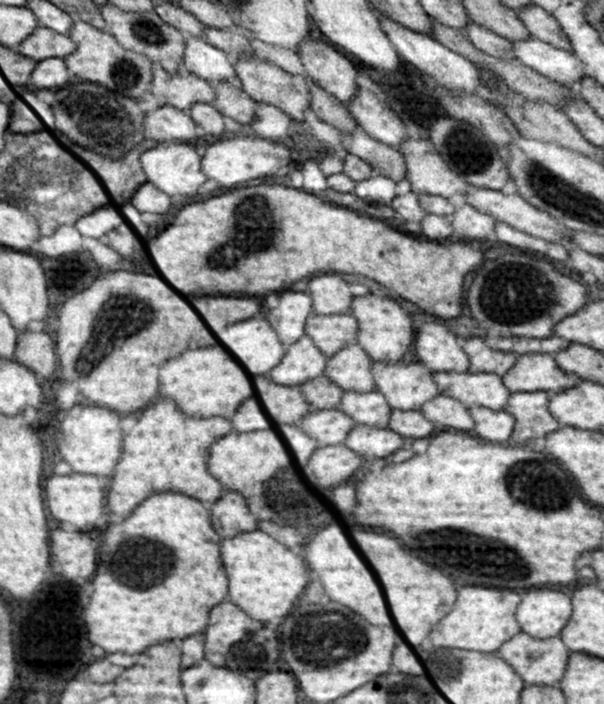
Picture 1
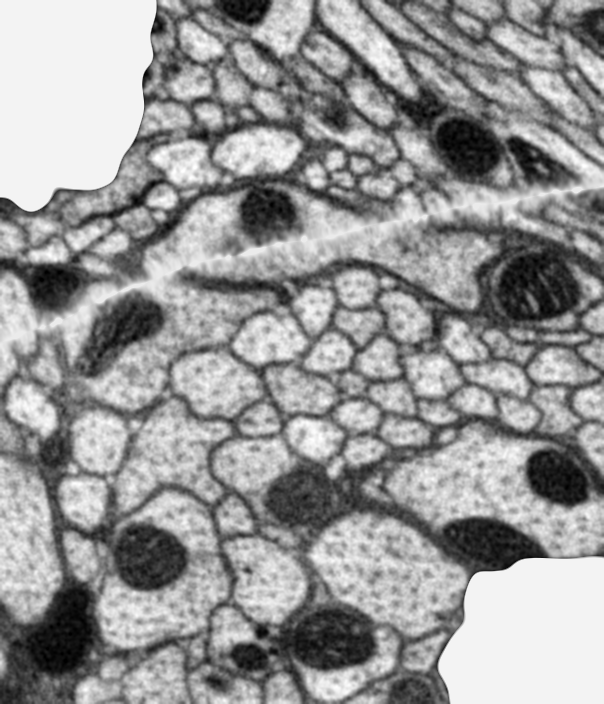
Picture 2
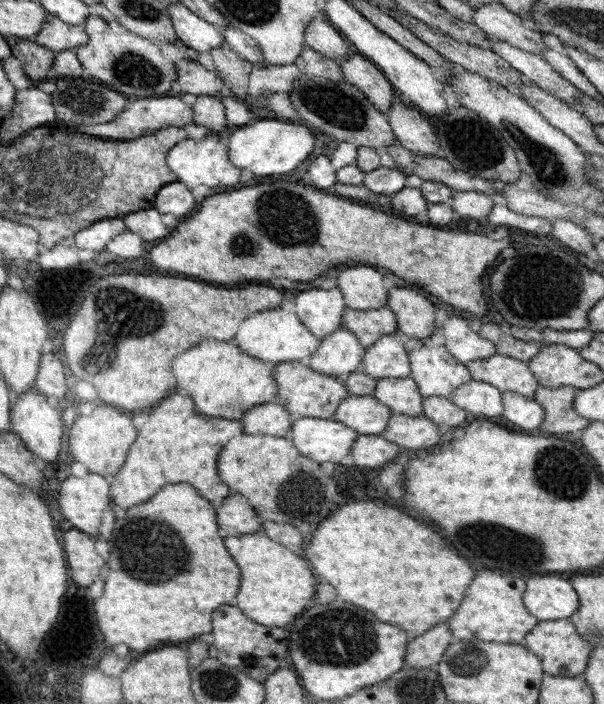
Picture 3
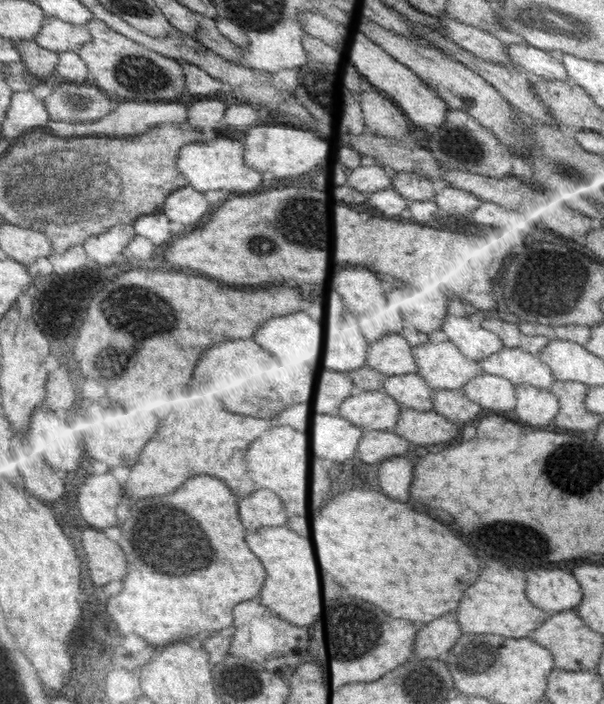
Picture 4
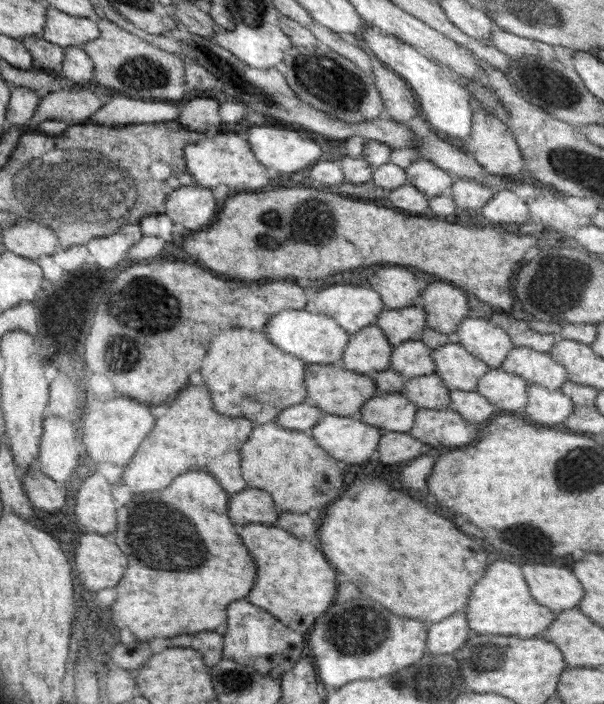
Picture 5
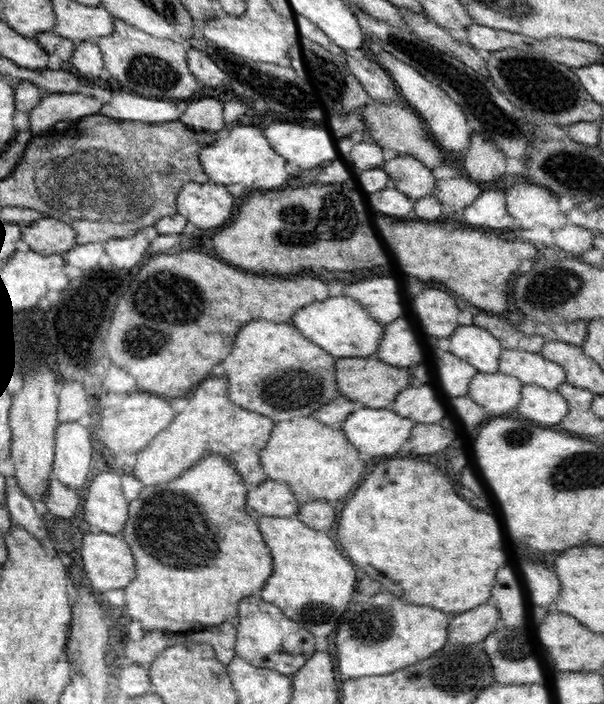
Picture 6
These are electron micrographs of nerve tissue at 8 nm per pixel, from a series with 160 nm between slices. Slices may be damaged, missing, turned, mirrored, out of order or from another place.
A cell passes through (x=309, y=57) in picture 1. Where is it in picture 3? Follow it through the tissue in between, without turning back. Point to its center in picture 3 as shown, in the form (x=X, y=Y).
(x=324, y=37)

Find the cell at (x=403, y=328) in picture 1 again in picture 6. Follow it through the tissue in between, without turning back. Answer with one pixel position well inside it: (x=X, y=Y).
(x=439, y=312)

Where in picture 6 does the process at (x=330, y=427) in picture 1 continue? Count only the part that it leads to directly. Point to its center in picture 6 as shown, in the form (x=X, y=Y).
(x=426, y=403)

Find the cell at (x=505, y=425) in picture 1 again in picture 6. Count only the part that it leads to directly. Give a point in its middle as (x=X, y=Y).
(x=544, y=407)

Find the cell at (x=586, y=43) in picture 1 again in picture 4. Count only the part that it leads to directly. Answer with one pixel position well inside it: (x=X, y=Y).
(x=602, y=83)

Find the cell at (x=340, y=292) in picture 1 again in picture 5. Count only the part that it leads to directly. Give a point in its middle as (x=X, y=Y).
(x=399, y=289)

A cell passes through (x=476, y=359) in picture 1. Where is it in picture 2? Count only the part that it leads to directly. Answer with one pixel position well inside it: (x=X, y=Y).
(x=503, y=348)

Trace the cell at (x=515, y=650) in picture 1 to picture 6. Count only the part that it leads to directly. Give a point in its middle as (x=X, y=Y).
(x=576, y=650)

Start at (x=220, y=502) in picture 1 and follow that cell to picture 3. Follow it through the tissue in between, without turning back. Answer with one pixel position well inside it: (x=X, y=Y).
(x=237, y=518)

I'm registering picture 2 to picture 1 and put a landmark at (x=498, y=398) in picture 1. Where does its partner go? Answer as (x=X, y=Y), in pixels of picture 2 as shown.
(x=510, y=392)

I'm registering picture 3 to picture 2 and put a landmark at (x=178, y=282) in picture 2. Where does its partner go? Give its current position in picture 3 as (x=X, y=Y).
(x=174, y=287)

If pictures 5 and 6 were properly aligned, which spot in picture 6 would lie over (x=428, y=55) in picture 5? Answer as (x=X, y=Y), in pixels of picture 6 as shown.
(x=418, y=58)

